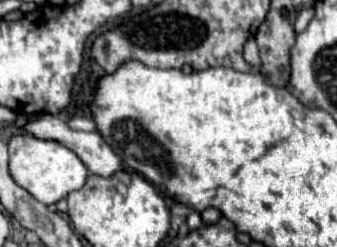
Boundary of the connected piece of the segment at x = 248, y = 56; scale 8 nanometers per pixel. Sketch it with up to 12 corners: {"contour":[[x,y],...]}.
{"contour":[[254,39],[246,41],[244,59],[252,69],[260,69]]}

